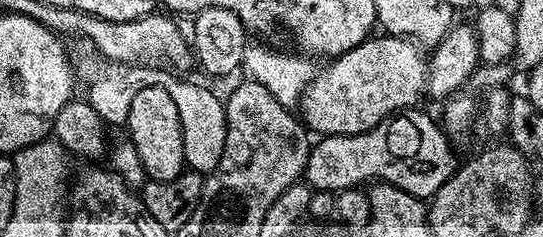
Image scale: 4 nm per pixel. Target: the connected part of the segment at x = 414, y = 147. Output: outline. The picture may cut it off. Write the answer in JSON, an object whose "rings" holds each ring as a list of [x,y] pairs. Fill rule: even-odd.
{"rings":[[[417,110],[394,112],[361,134],[322,136],[309,150],[304,180],[316,191],[334,193],[378,181],[393,184],[422,201],[432,198],[453,175],[457,163],[451,159],[451,141],[442,126]]]}

